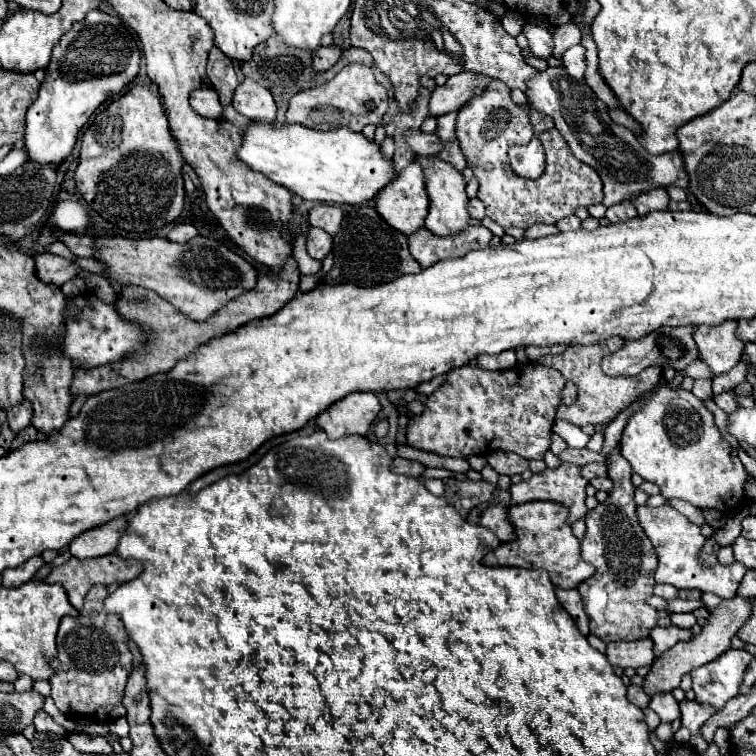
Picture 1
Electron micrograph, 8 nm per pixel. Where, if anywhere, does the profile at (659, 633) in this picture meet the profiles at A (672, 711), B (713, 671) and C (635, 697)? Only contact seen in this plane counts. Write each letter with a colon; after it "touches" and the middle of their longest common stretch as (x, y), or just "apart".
A: apart
B: apart
C: apart

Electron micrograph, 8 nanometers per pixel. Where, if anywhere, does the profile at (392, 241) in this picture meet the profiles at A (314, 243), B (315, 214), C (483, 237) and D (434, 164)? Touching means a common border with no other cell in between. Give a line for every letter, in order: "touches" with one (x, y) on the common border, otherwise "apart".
A: touches (332, 244)
B: touches (342, 220)
C: touches (412, 255)
D: apart

